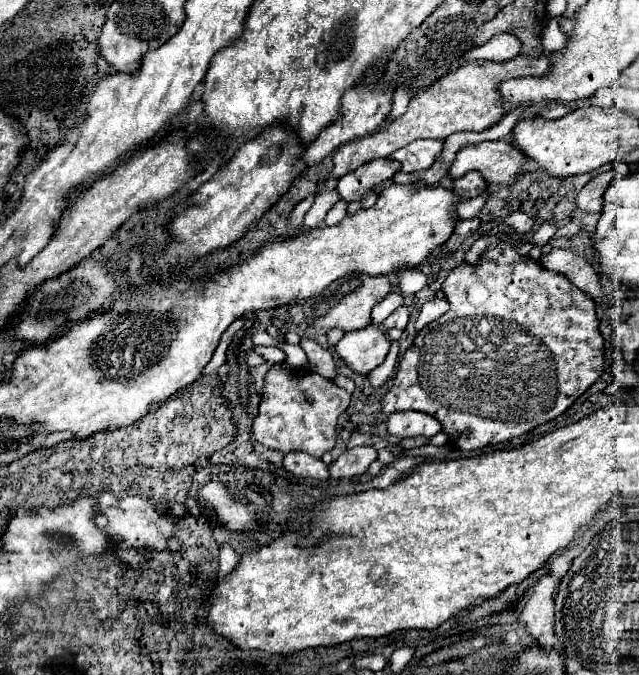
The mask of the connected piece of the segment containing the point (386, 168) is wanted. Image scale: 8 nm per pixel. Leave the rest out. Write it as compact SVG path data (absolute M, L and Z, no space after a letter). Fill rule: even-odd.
M381 158L381 160L371 160L357 170L345 174L343 178L337 180L337 190L343 200L353 202L361 200L365 190L371 190L375 184L381 184L389 180L397 170L401 168L401 162L391 160L391 158Z

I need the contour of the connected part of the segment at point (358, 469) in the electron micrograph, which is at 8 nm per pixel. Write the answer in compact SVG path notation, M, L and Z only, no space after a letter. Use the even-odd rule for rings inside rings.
M357 446L351 450L345 450L331 466L331 478L353 478L367 472L369 464L377 458L377 450L371 446Z

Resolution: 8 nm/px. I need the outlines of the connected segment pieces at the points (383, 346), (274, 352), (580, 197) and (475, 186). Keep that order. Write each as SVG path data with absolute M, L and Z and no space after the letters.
M367 326L365 330L343 334L335 344L335 352L353 372L369 374L373 368L383 364L389 352L389 338L373 326Z
M255 346L255 352L265 356L269 362L285 362L287 354L279 346Z
M606 173L595 176L577 194L577 198L575 198L577 206L581 210L585 210L585 212L601 212L601 208L603 208L603 195L606 188Z
M469 172L469 174L465 174L465 176L455 180L455 188L453 190L457 192L457 196L461 200L477 198L477 196L481 196L487 190L487 182L481 178L481 174Z

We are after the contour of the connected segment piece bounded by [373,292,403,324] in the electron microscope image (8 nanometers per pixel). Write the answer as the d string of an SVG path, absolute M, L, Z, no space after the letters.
M391 292L387 294L375 308L373 308L373 324L381 324L395 308L399 308L403 304L403 298L401 294L397 292Z

